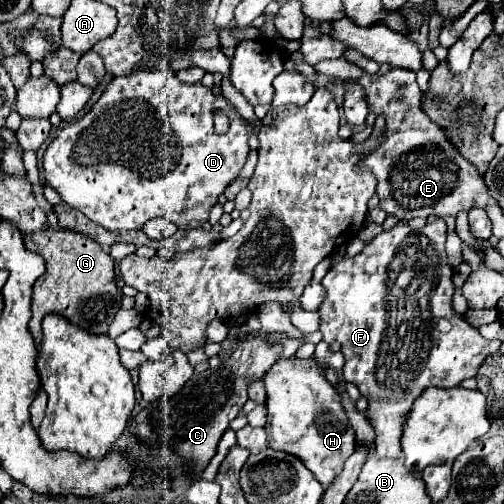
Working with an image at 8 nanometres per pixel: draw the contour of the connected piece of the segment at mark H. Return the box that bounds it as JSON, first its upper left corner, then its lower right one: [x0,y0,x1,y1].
[266,359,356,487]

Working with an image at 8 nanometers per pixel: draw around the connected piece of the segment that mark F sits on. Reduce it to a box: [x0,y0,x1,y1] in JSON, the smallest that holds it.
[318,219,502,459]

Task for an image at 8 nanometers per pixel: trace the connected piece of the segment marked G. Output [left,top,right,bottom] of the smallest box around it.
[24,229,120,347]

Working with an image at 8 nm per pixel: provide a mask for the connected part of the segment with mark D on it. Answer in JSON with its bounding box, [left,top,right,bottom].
[44,69,250,231]

